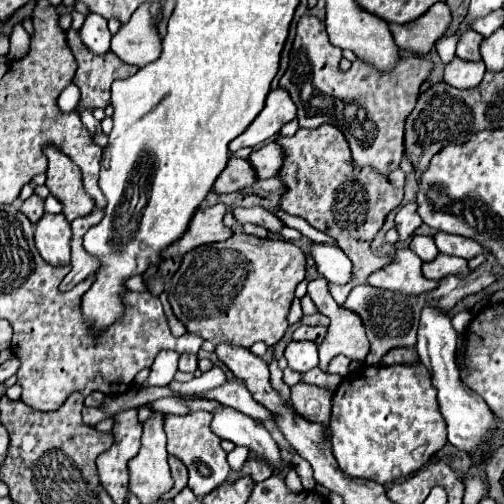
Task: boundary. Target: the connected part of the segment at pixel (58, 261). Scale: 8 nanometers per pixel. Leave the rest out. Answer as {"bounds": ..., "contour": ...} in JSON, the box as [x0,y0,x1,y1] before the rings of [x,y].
{"bounds":[36,214,70,266],"contour":[[[44,214],[42,220],[36,222],[36,248],[52,266],[70,264],[70,238],[70,222],[62,214]]]}

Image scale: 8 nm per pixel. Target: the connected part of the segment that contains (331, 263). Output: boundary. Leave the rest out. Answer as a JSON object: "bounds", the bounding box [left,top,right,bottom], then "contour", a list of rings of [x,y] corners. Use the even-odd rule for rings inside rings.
{"bounds":[310,242,352,284],"contour":[[[312,242],[310,246],[310,256],[314,258],[314,266],[316,272],[326,278],[332,284],[344,284],[344,280],[348,280],[352,264],[348,260],[348,256],[344,256],[344,252],[336,246],[336,244],[316,244]]]}

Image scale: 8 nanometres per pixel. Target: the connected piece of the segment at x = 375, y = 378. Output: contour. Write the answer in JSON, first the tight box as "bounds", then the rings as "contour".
{"bounds":[330,362,446,484],"contour":[[[422,362],[360,366],[356,372],[350,372],[334,392],[330,430],[338,466],[348,476],[374,480],[378,484],[390,484],[398,478],[406,478],[412,472],[418,472],[446,444],[446,424],[438,410],[436,388],[432,386],[432,376],[422,366]]]}

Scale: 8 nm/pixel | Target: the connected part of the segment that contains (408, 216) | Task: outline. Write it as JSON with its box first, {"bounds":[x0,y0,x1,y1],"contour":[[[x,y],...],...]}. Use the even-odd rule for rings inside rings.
{"bounds":[396,202,422,242],"contour":[[[408,202],[408,204],[398,208],[398,212],[396,212],[396,230],[398,230],[402,242],[408,240],[420,226],[422,226],[422,220],[420,220],[420,216],[416,212],[414,202]]]}

